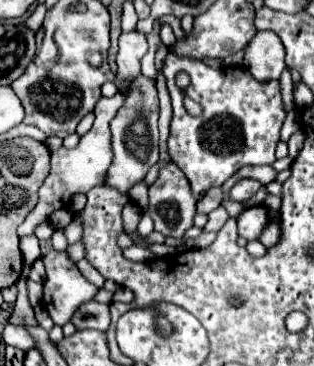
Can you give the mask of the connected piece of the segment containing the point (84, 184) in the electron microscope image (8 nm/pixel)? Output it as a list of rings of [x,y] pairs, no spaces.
[[[115,94],[111,98],[101,98],[99,104],[95,106],[95,122],[93,122],[93,128],[81,136],[77,148],[73,150],[59,150],[61,152],[61,158],[51,158],[51,172],[47,176],[47,180],[43,182],[43,186],[39,188],[39,202],[37,206],[27,214],[27,218],[23,220],[23,224],[19,226],[19,236],[25,236],[25,234],[33,234],[35,226],[43,220],[49,218],[49,214],[57,208],[67,208],[69,202],[71,202],[71,196],[73,194],[87,194],[91,188],[95,186],[101,186],[103,180],[105,180],[105,174],[107,174],[107,168],[111,164],[111,158],[113,158],[113,152],[111,152],[111,132],[109,132],[109,124],[111,120],[115,118],[115,114],[119,112],[119,108],[123,106],[123,94]]]

